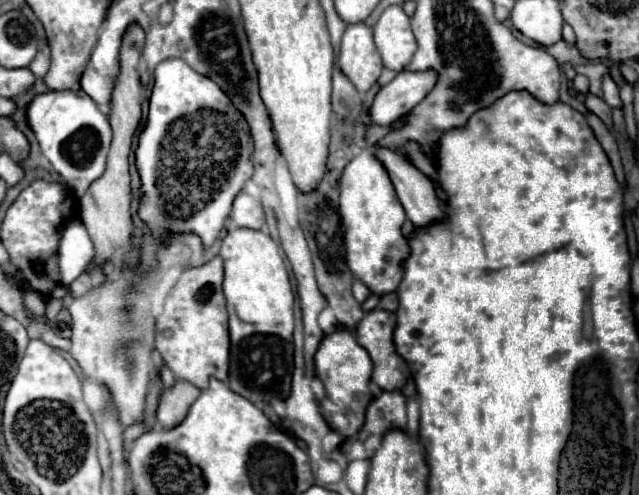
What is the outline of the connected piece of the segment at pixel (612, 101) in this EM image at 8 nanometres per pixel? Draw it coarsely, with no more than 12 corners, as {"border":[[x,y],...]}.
{"border":[[610,73],[602,77],[602,99],[610,107],[622,107],[618,85]]}

